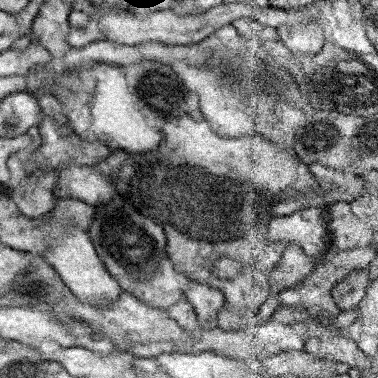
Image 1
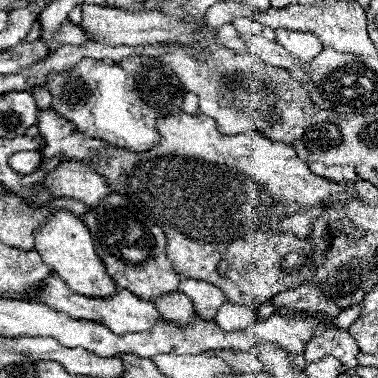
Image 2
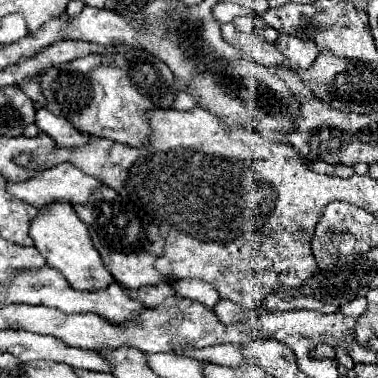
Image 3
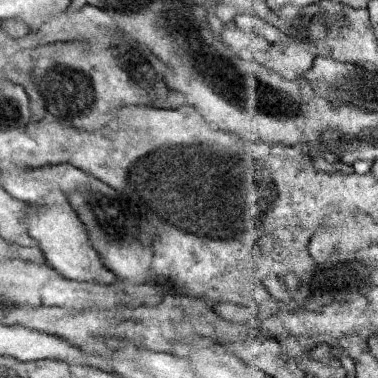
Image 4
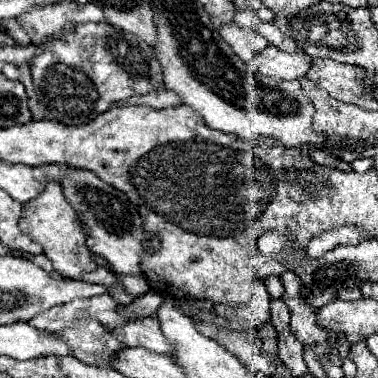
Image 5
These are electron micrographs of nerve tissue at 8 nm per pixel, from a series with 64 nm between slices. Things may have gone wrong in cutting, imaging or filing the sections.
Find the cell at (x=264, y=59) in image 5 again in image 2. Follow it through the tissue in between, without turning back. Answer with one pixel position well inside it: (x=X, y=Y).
(x=307, y=46)

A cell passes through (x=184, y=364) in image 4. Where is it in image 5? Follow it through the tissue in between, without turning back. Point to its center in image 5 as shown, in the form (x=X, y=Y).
(x=138, y=364)

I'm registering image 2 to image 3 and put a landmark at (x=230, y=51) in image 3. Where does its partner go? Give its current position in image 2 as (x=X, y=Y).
(x=230, y=51)

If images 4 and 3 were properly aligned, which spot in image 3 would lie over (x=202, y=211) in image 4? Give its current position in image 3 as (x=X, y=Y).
(x=202, y=211)

